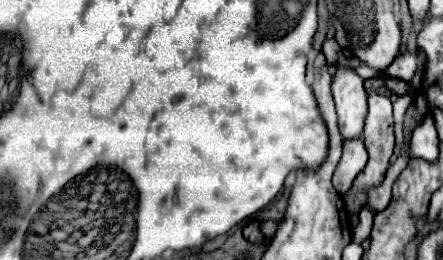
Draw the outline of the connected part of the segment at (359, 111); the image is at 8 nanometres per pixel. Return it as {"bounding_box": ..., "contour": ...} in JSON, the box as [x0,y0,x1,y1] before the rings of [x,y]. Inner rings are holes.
{"bounding_box":[332,68,368,138],"contour":[[[338,68],[332,78],[332,96],[336,102],[342,138],[360,138],[368,114],[364,80],[352,68]]]}

